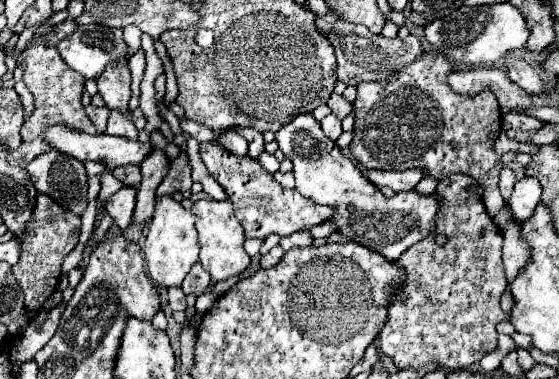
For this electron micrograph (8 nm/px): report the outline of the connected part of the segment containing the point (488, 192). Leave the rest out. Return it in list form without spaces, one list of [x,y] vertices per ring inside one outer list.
[[[424,52],[412,64],[404,66],[392,80],[384,82],[360,82],[356,86],[358,94],[354,100],[354,138],[350,142],[350,152],[354,160],[366,170],[406,170],[420,166],[426,174],[442,180],[454,172],[468,174],[480,186],[484,186],[484,206],[492,214],[492,218],[504,208],[504,200],[498,190],[498,174],[500,174],[500,158],[492,150],[494,138],[500,134],[500,106],[496,104],[496,96],[488,90],[478,92],[476,96],[464,96],[452,92],[448,88],[448,74],[452,74],[454,64],[442,54]]]

